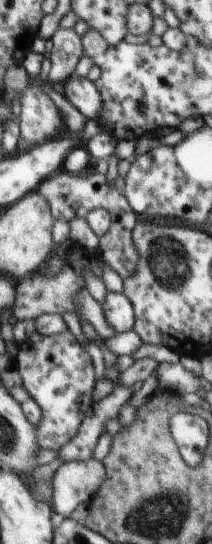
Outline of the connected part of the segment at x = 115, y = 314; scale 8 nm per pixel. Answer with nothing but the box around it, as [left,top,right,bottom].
[101,291,135,333]

